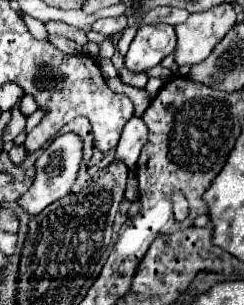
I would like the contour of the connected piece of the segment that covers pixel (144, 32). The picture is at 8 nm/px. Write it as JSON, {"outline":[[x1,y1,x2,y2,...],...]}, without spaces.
{"outline":[[140,25,138,33,126,55,126,67,130,71,146,71,148,67,158,65,172,49,176,47,176,33,172,25]]}

